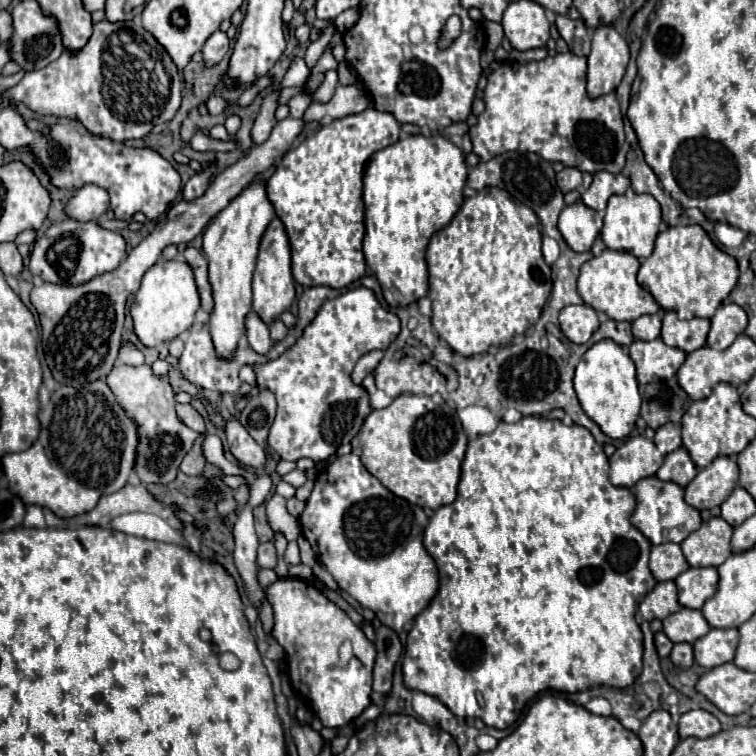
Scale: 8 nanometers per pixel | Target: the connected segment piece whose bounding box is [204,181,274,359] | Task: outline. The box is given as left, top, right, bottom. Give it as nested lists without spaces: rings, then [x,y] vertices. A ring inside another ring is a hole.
[[[256,181],[248,185],[236,199],[222,209],[204,231],[204,255],[208,259],[210,285],[214,295],[214,309],[210,313],[210,335],[214,351],[220,359],[232,359],[236,347],[244,337],[244,315],[252,311],[252,271],[264,227],[274,217],[274,207],[266,197],[266,183]]]

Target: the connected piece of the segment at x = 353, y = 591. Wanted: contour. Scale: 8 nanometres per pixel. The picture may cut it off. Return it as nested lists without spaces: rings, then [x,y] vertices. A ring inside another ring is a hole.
[[[356,453],[338,457],[318,475],[312,495],[306,501],[304,513],[298,517],[298,523],[318,561],[336,579],[338,587],[352,595],[362,607],[374,611],[380,623],[392,627],[392,631],[402,633],[404,625],[408,625],[420,611],[424,611],[424,607],[428,607],[436,595],[438,569],[422,545],[422,533],[428,523],[424,509],[390,493],[374,475],[368,473]]]

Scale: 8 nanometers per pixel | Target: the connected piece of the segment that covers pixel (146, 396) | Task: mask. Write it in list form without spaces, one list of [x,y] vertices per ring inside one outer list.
[[[116,365],[106,377],[106,383],[110,391],[116,395],[120,407],[124,407],[126,415],[136,423],[138,429],[134,473],[142,483],[162,483],[162,485],[172,483],[178,475],[182,459],[186,457],[194,439],[198,437],[198,433],[188,429],[178,417],[172,387],[162,379],[158,379],[156,375],[152,375],[148,365],[140,367]]]

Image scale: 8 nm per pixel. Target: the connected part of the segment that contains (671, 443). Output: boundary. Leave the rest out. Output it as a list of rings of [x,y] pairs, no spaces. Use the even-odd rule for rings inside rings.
[[[668,423],[668,425],[660,427],[660,429],[656,429],[654,443],[656,443],[656,447],[658,447],[658,451],[660,451],[662,455],[668,455],[668,453],[680,449],[680,447],[682,447],[680,429],[678,429],[676,425],[672,425],[672,423]]]

